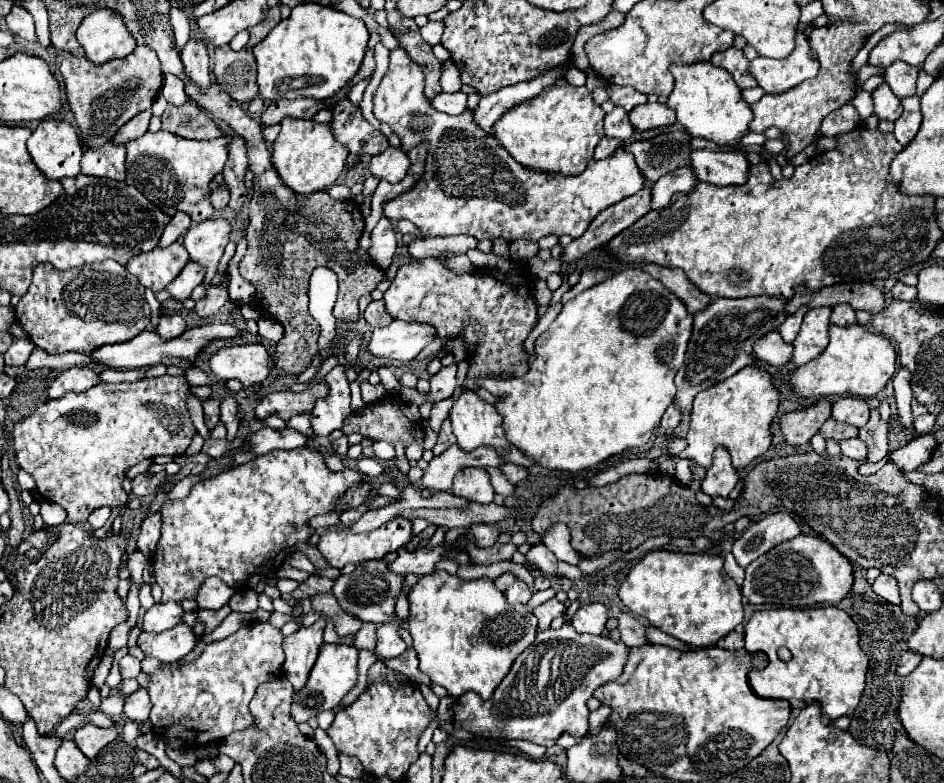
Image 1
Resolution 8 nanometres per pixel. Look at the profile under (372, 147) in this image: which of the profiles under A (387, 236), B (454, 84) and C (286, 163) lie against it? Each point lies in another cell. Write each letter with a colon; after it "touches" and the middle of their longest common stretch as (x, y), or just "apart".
A: apart
B: apart
C: touches (338, 140)

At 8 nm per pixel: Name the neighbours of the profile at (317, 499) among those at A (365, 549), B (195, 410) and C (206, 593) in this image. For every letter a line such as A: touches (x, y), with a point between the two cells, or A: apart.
A: touches (322, 555)
B: apart
C: touches (220, 579)

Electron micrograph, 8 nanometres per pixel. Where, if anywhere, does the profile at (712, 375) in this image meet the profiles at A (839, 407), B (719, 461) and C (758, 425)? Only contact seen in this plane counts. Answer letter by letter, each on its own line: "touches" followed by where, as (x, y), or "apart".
A: apart
B: apart
C: touches (716, 384)

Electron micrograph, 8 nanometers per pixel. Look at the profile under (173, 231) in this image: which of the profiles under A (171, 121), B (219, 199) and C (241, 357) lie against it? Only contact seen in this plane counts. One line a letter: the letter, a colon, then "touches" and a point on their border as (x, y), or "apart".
A: apart
B: apart
C: apart

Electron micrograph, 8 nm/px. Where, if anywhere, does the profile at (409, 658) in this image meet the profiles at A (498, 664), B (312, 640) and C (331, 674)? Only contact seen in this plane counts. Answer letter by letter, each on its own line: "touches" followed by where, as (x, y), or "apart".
A: touches (418, 666)
B: apart
C: apart

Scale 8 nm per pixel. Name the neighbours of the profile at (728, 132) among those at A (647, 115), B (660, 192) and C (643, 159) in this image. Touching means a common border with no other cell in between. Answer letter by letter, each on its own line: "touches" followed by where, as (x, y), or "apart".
A: touches (673, 110)
B: apart
C: touches (687, 132)

